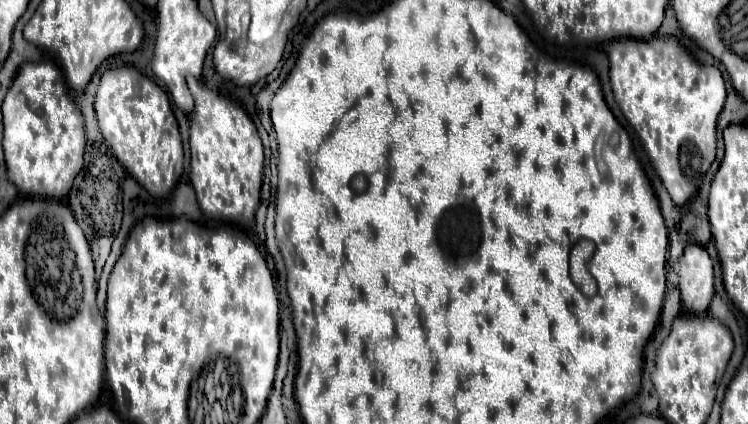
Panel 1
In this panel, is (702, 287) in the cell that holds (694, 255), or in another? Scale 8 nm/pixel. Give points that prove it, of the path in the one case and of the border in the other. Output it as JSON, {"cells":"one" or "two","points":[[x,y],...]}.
{"cells":"one","points":[[705,286]]}

